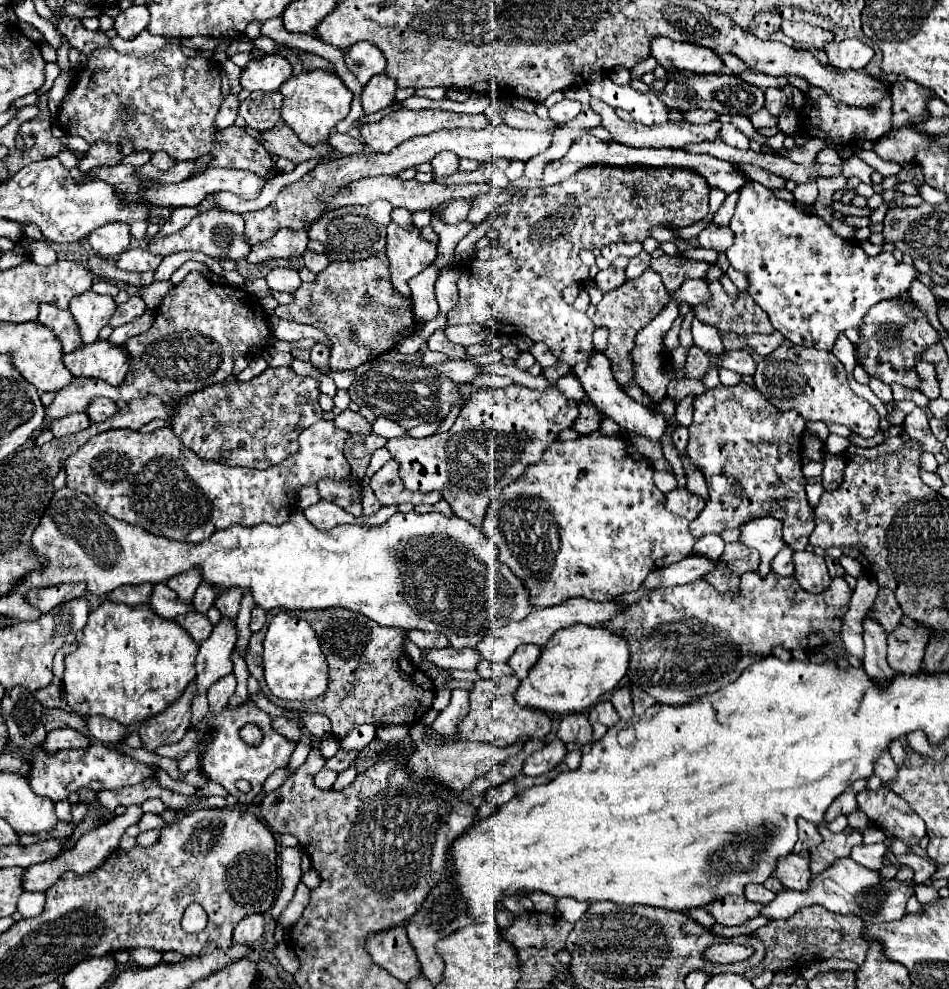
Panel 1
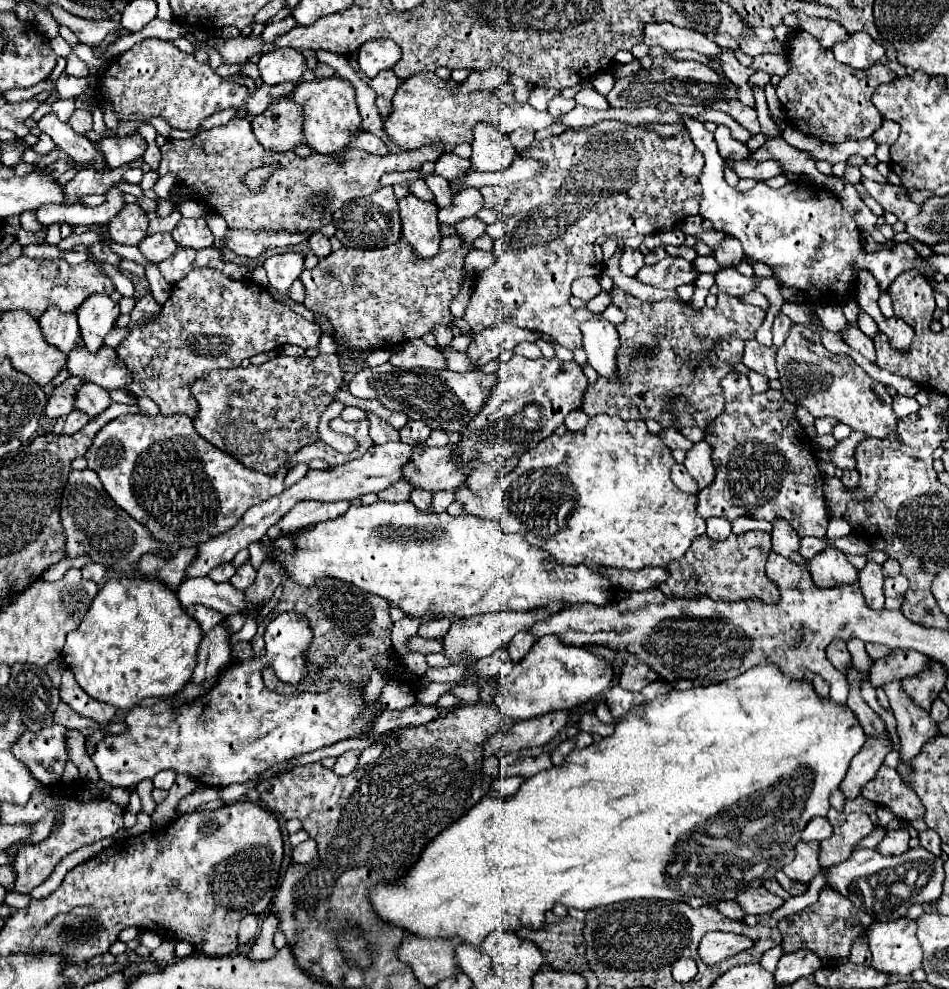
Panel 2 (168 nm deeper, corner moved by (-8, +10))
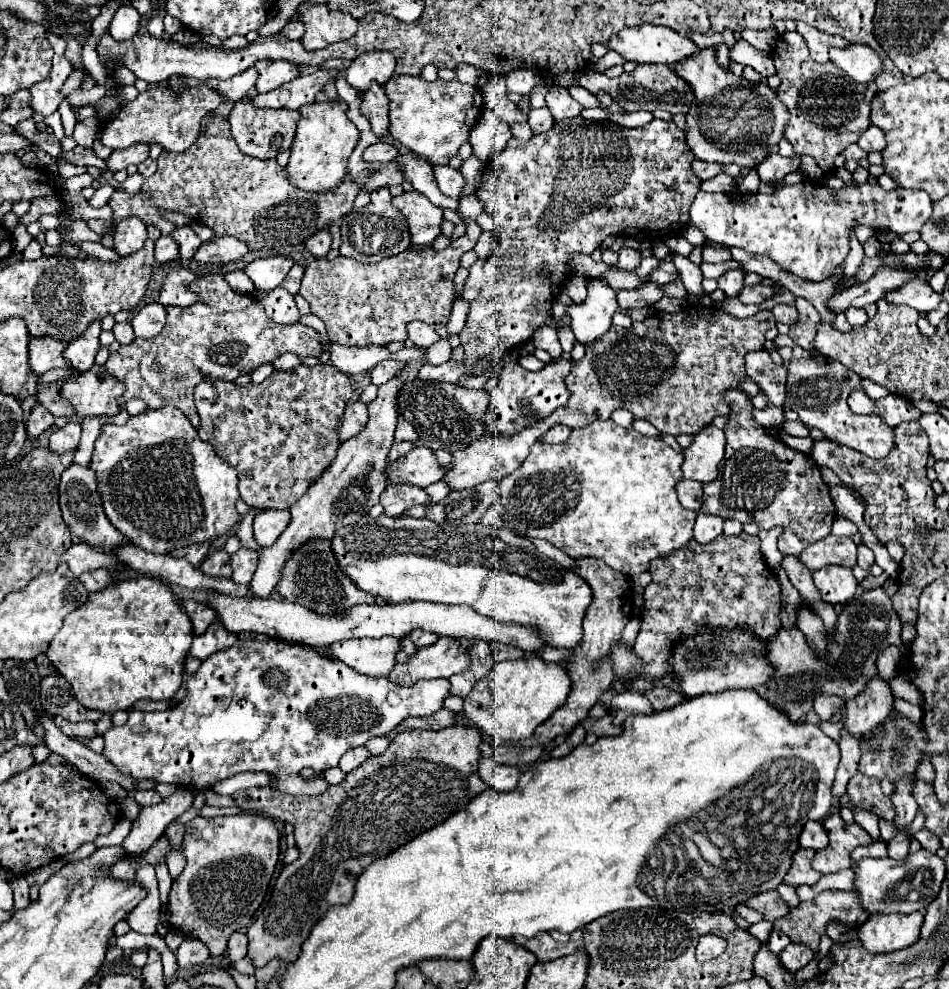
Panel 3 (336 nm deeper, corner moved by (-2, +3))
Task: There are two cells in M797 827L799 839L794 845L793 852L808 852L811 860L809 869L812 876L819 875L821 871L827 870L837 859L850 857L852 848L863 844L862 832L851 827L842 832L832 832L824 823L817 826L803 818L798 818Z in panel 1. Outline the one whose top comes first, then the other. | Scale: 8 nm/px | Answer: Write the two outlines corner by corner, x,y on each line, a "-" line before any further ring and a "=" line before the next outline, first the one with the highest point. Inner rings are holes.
798,818
797,827
799,839
796,841
793,852
808,852
811,847
822,843
822,835
818,832
817,825
803,818
=
823,823
817,829
823,840
820,845
808,850
812,876
827,870
837,859
850,857
852,848
863,844
862,832
851,827
842,832
832,832

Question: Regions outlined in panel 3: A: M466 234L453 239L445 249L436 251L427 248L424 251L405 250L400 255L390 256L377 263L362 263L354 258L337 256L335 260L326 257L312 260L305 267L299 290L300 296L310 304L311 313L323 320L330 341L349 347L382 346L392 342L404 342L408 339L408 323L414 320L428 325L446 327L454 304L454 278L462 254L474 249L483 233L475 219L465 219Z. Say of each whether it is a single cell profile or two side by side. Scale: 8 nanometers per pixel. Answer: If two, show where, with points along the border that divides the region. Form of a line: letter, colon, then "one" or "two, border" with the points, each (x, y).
A: one

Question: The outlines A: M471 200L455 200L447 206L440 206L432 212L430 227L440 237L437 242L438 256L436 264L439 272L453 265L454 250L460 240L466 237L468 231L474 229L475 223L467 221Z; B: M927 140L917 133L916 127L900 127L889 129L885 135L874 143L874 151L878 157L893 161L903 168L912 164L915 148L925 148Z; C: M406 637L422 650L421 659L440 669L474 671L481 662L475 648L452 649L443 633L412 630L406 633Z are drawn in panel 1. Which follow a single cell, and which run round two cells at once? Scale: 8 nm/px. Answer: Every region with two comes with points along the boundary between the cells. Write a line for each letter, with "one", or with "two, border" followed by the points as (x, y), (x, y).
A: two, border (432, 213), (436, 213), (448, 223), (466, 220)
B: one
C: two, border (449, 646), (435, 647), (422, 650)

